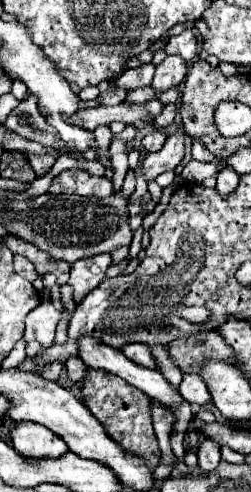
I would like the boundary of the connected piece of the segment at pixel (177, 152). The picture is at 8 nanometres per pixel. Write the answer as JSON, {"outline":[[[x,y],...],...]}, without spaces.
{"outline":[[[178,130],[172,136],[168,136],[162,150],[146,156],[146,160],[142,164],[144,178],[150,182],[158,174],[162,174],[166,170],[174,170],[182,162],[182,158],[184,158],[184,130]]]}

